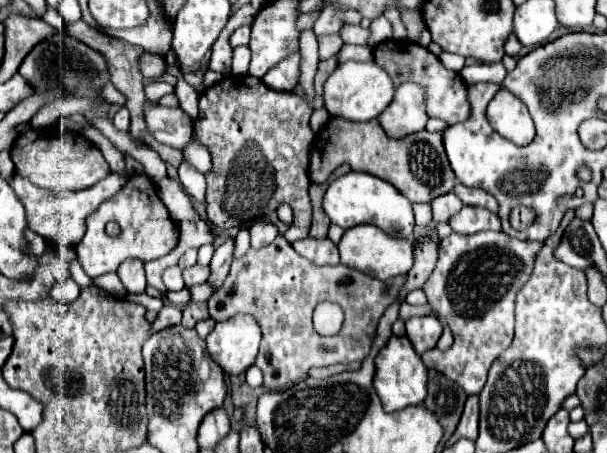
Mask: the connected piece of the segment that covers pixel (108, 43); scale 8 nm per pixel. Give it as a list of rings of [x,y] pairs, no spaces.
[[[82,19],[76,21],[76,23],[66,23],[66,33],[68,33],[70,37],[86,43],[88,47],[100,51],[100,53],[106,57],[106,61],[108,61],[108,65],[110,65],[110,71],[112,71],[114,87],[116,87],[120,93],[124,93],[124,97],[126,97],[126,107],[128,107],[130,117],[132,117],[132,125],[130,125],[132,137],[138,139],[138,141],[142,141],[142,143],[148,145],[150,149],[154,149],[164,163],[174,165],[174,167],[180,167],[180,163],[182,163],[182,153],[180,153],[178,149],[174,149],[174,147],[166,147],[164,143],[158,143],[156,139],[152,139],[152,135],[150,135],[150,131],[148,131],[148,125],[146,125],[146,121],[144,121],[146,105],[152,103],[152,101],[148,101],[148,97],[144,95],[144,79],[142,79],[142,75],[138,73],[138,67],[136,67],[136,59],[144,53],[144,49],[140,49],[140,47],[136,47],[136,45],[130,45],[130,43],[126,43],[126,41],[114,39],[114,37],[102,33],[102,31],[96,31],[94,27],[86,25]]]

